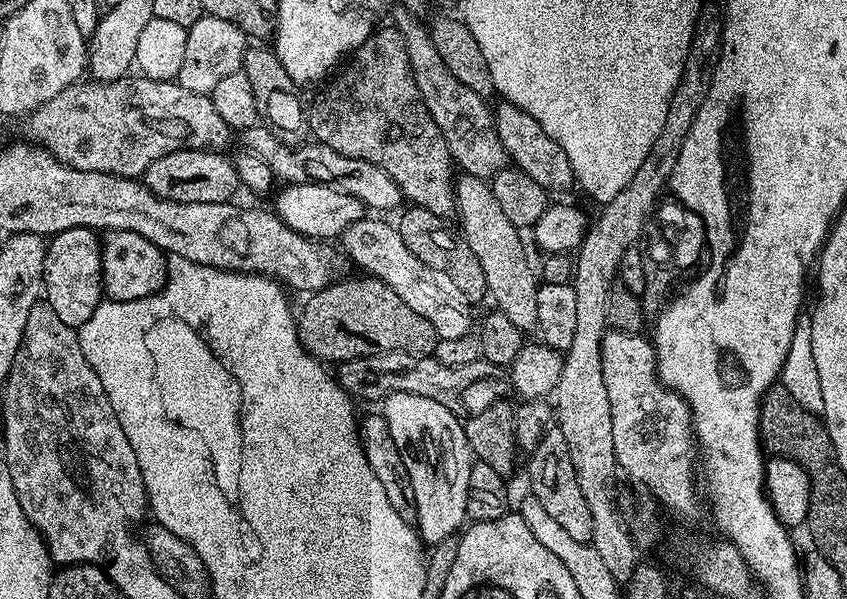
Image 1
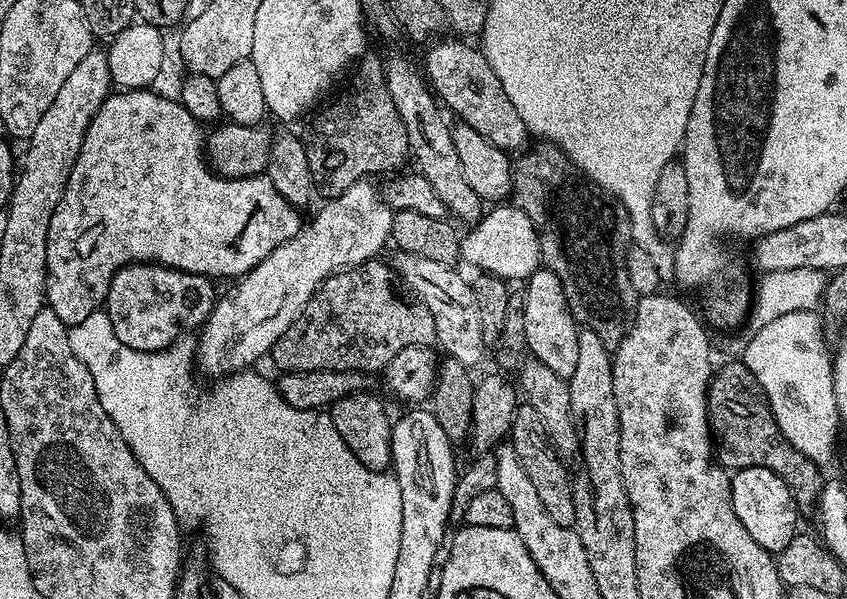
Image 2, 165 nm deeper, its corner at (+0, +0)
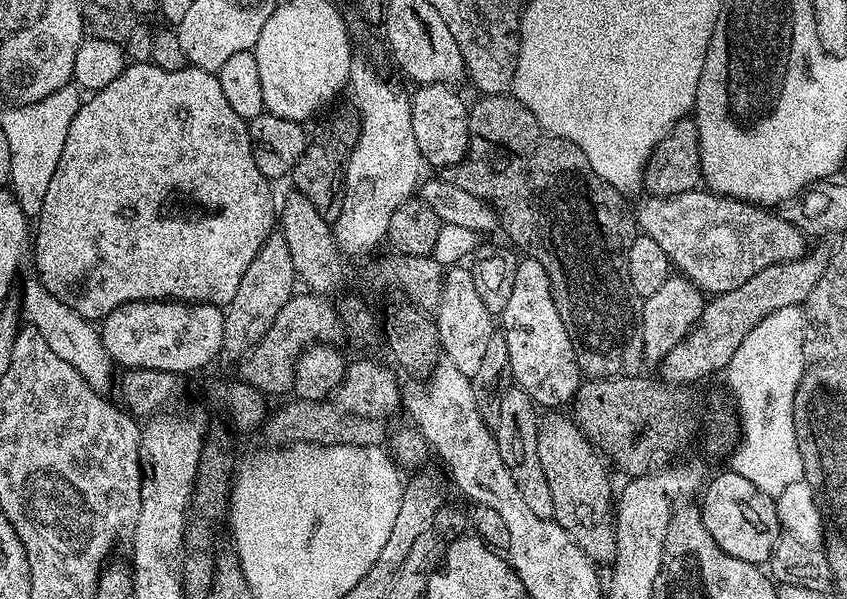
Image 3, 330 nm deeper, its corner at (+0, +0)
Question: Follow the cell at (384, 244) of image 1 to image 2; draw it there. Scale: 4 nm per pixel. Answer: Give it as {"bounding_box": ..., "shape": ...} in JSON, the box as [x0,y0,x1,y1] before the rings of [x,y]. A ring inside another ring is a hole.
{"bounding_box":[390,250,486,366],"shape":[[[399,250],[393,253],[390,257],[392,271],[402,281],[403,287],[408,287],[407,291],[419,303],[424,304],[430,314],[434,314],[439,347],[444,347],[451,359],[466,366],[478,363],[484,356],[486,345],[482,338],[482,321],[478,319],[478,302],[474,298],[471,283],[467,279],[464,281],[451,264],[434,262],[430,258],[418,258],[418,254]]]}

